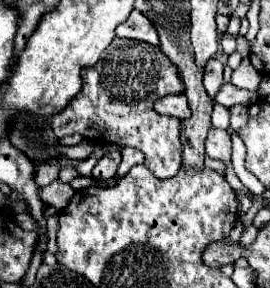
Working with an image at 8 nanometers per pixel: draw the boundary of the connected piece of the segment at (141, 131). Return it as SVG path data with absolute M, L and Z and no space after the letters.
M116 37L110 47L102 53L100 61L94 67L86 67L82 71L82 89L80 93L60 111L56 113L50 123L58 139L80 133L84 139L92 143L114 143L120 147L134 147L140 149L146 155L144 165L160 179L174 177L180 169L180 121L176 117L164 117L152 109L152 101L156 97L172 95L172 93L182 93L180 77L176 77L176 67L172 67L172 61L160 53L160 47L154 45L144 45L142 41L132 41L132 39L120 39Z

